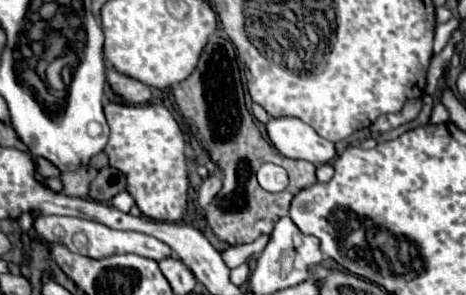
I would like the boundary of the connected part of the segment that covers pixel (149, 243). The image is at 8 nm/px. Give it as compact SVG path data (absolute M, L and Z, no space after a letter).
M42 215L42 217L36 217L34 221L34 227L36 231L48 241L48 243L64 243L70 251L74 253L80 253L80 255L90 255L94 259L100 259L100 257L108 257L108 255L120 255L120 253L136 253L136 255L142 255L142 257L148 257L148 259L154 259L154 261L162 261L166 257L172 257L172 249L164 243L164 241L158 241L156 237L152 235L146 235L146 233L138 233L138 231L116 231L116 229L110 229L102 223L96 223L96 221L88 221L88 219L78 219L78 217L58 217L58 215Z

